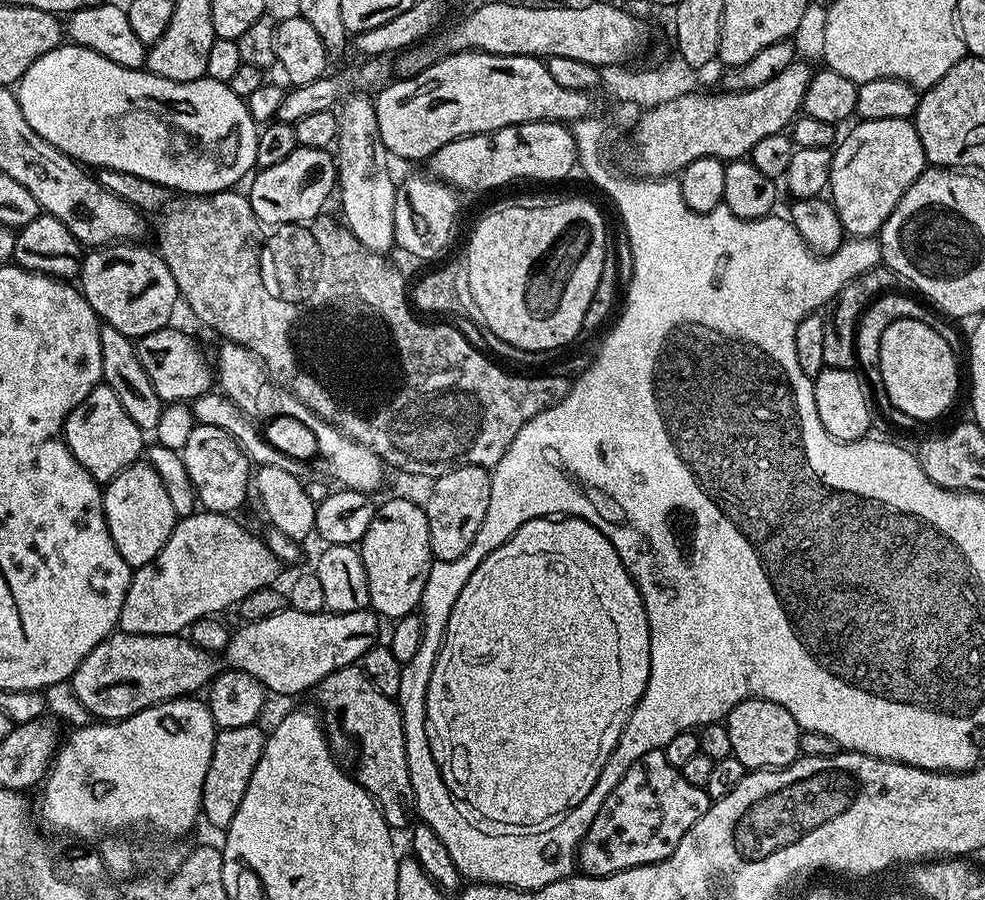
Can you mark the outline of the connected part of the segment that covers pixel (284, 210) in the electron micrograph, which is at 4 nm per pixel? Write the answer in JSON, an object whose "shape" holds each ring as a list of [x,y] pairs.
{"shape":[[[298,146],[294,154],[288,155],[283,162],[259,169],[251,180],[252,185],[246,188],[246,195],[261,225],[300,226],[315,220],[325,211],[324,203],[336,188],[336,162],[329,149]]]}

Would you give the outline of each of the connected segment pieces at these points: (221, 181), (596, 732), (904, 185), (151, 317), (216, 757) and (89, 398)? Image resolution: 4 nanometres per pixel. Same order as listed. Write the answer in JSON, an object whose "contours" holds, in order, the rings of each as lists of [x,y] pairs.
{"contours":[[[[64,42],[59,48],[50,50],[50,54],[42,54],[42,58],[35,60],[30,66],[30,70],[26,70],[24,77],[15,85],[14,91],[16,100],[20,103],[22,118],[26,118],[26,122],[30,122],[30,126],[46,142],[50,142],[50,146],[62,150],[71,160],[92,170],[109,168],[110,170],[122,170],[122,174],[138,174],[138,178],[150,178],[150,182],[160,184],[176,194],[211,194],[225,191],[226,186],[239,185],[236,183],[244,175],[247,177],[256,168],[258,124],[251,117],[245,97],[234,94],[231,83],[223,84],[209,76],[203,76],[200,80],[190,82],[174,82],[170,78],[156,76],[147,70],[123,68],[118,66],[118,62],[110,62],[110,58],[102,58],[102,54],[98,54],[93,48]]],[[[561,517],[542,519],[532,519],[520,527],[514,535],[511,536],[498,550],[488,555],[486,559],[478,566],[478,570],[474,570],[474,574],[470,574],[470,582],[466,582],[466,586],[462,586],[462,592],[458,596],[458,601],[451,610],[450,620],[447,622],[444,631],[444,641],[440,647],[438,658],[435,659],[433,673],[430,674],[430,683],[427,686],[427,720],[428,720],[428,737],[430,738],[430,750],[434,754],[434,762],[438,762],[442,778],[446,782],[446,786],[452,791],[452,795],[457,801],[463,802],[465,805],[472,804],[475,800],[480,800],[476,804],[476,812],[480,816],[485,816],[488,820],[493,820],[496,826],[511,826],[516,830],[536,830],[541,826],[547,825],[549,822],[555,822],[561,816],[565,816],[572,808],[577,808],[582,802],[582,798],[586,798],[586,794],[590,790],[590,786],[594,786],[594,782],[598,782],[598,774],[602,774],[605,760],[608,752],[614,750],[614,746],[619,742],[621,730],[624,729],[624,723],[627,722],[628,716],[636,707],[637,701],[640,700],[641,694],[645,692],[648,685],[650,668],[650,640],[649,640],[649,620],[645,612],[644,603],[641,600],[641,594],[637,590],[636,584],[632,580],[632,576],[625,569],[624,563],[618,558],[617,551],[614,550],[613,544],[600,530],[594,526],[590,526],[588,522],[576,517]]],[[[911,119],[860,120],[852,126],[848,137],[835,145],[827,191],[832,192],[830,203],[845,233],[852,238],[872,238],[890,218],[902,194],[924,173],[926,161]]],[[[113,242],[93,247],[89,251],[92,253],[89,256],[87,253],[80,261],[78,287],[84,293],[86,302],[90,302],[92,309],[107,327],[133,338],[154,334],[154,330],[169,327],[173,323],[172,311],[178,305],[176,283],[174,274],[170,274],[170,266],[159,251],[149,248],[143,248],[140,242]]],[[[255,723],[221,728],[216,733],[214,750],[210,754],[210,770],[206,770],[206,782],[202,782],[200,811],[203,819],[208,819],[219,830],[227,830],[234,814],[238,814],[242,794],[246,794],[246,786],[250,786],[250,774],[254,774],[254,766],[258,766],[258,758],[262,758],[266,732],[260,727],[259,723]]],[[[103,382],[90,390],[90,394],[86,394],[82,403],[64,420],[64,441],[70,454],[74,454],[79,464],[101,486],[122,474],[126,466],[137,463],[146,452],[145,432],[130,414],[126,414],[122,402],[118,402],[118,394]]]]}

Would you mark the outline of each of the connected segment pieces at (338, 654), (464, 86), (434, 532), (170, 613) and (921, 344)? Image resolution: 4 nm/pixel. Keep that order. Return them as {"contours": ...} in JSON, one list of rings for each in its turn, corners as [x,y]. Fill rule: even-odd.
{"contours":[[[[281,607],[281,612],[272,612],[261,620],[252,620],[240,629],[233,631],[222,653],[223,659],[229,660],[233,669],[245,672],[260,681],[269,693],[277,692],[280,696],[296,696],[299,692],[315,689],[317,684],[343,668],[359,665],[360,659],[377,643],[375,612],[315,612],[306,614],[293,608]]],[[[453,52],[441,55],[435,64],[417,72],[415,76],[394,80],[385,83],[375,93],[374,103],[383,151],[393,152],[400,160],[427,161],[442,146],[446,146],[446,142],[454,142],[463,136],[477,136],[483,132],[497,132],[511,124],[532,124],[536,120],[579,122],[594,112],[592,92],[566,90],[566,86],[554,82],[547,63],[535,56]]],[[[458,466],[458,470],[450,470],[431,481],[428,504],[423,505],[423,510],[430,526],[430,550],[436,560],[457,560],[466,554],[466,546],[470,546],[470,542],[474,542],[474,534],[482,530],[482,518],[486,518],[486,510],[490,506],[491,481],[491,471],[482,466]]],[[[197,510],[179,517],[166,545],[150,562],[135,569],[130,588],[122,604],[118,628],[121,632],[147,636],[171,636],[183,633],[201,619],[216,616],[250,597],[254,592],[272,585],[284,571],[284,565],[261,537],[256,537],[238,524],[233,515]]],[[[895,320],[886,326],[880,347],[880,369],[882,383],[886,386],[887,403],[897,408],[901,417],[912,420],[936,420],[956,400],[956,383],[960,376],[956,373],[956,356],[953,345],[946,342],[942,334],[926,320]]]]}

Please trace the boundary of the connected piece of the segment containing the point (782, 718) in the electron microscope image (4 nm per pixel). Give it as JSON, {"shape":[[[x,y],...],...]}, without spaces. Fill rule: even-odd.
{"shape":[[[750,699],[738,702],[734,710],[726,718],[732,755],[742,762],[745,770],[767,770],[784,768],[793,764],[801,755],[800,733],[798,722],[794,722],[794,714],[778,702],[769,700]]]}

